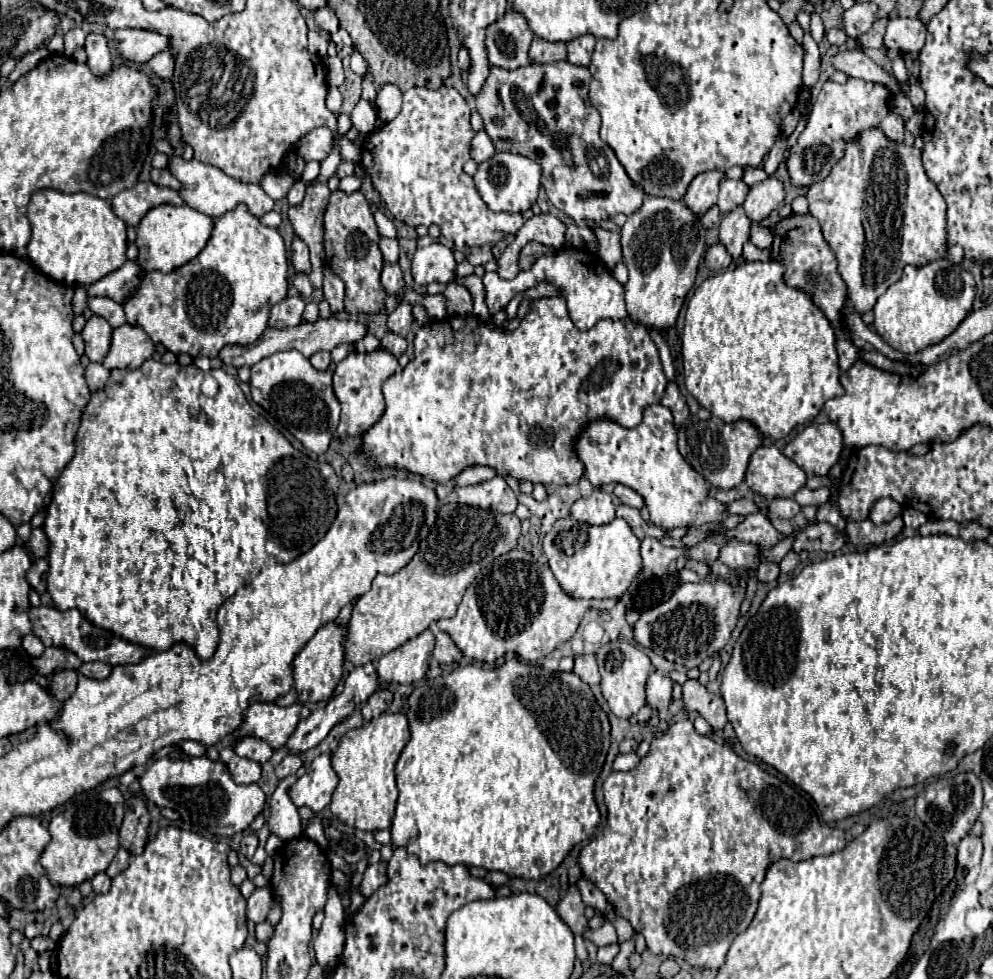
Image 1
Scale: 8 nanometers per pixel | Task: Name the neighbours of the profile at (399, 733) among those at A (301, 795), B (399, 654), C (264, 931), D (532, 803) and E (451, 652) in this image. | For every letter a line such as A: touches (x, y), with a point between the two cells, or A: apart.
A: touches (337, 781)
B: apart
C: apart
D: touches (395, 767)
E: apart

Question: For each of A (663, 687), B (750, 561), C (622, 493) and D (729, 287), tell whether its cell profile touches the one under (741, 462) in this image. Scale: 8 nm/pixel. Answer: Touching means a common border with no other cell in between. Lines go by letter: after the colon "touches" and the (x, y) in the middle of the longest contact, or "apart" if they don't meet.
A: apart
B: apart
C: apart
D: touches (740, 418)

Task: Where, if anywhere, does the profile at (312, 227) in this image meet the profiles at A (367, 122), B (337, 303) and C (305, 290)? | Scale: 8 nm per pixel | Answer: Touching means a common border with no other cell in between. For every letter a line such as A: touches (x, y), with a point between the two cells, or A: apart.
A: apart
B: touches (323, 276)
C: touches (310, 282)

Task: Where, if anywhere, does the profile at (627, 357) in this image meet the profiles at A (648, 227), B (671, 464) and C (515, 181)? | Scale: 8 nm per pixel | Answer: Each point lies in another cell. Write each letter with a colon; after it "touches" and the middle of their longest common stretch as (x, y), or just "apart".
A: touches (636, 323)
B: touches (609, 420)
C: apart

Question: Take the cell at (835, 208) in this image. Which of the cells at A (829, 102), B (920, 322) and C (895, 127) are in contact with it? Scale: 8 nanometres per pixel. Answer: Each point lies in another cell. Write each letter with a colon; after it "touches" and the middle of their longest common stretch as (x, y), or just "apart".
A: touches (843, 155)
B: touches (902, 274)
C: touches (887, 136)

